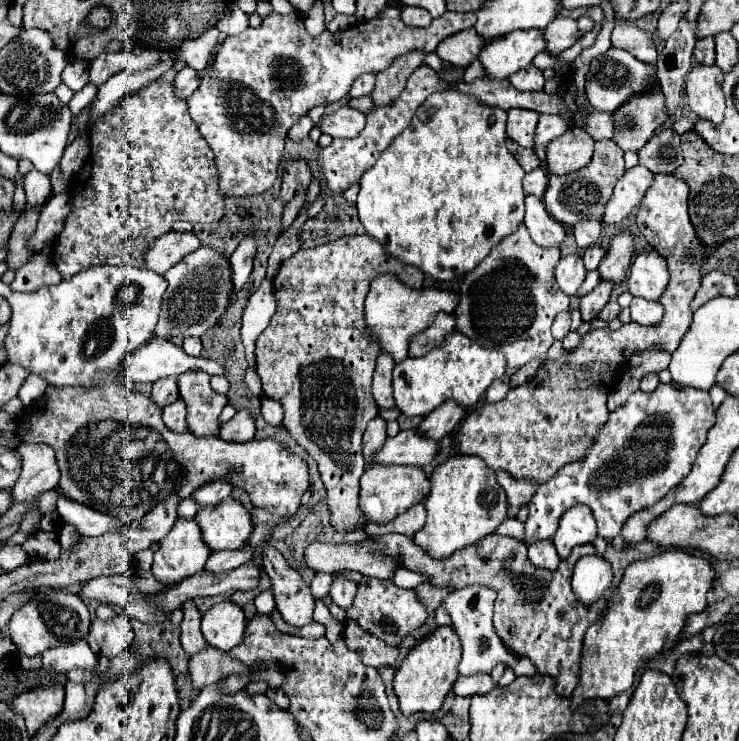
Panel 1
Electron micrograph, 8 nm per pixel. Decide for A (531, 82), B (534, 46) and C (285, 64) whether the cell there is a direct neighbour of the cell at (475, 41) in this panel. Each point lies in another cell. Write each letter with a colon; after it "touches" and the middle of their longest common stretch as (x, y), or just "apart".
A: apart
B: touches (481, 49)
C: touches (451, 35)

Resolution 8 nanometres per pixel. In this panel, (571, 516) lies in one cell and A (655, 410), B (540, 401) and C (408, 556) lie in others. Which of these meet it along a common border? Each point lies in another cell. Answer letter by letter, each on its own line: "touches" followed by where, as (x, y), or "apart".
A: touches (570, 508)
B: apart
C: touches (574, 546)

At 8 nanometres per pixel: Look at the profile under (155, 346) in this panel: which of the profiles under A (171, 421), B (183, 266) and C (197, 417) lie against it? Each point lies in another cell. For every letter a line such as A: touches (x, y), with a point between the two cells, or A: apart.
A: apart
B: touches (166, 339)
C: touches (194, 370)

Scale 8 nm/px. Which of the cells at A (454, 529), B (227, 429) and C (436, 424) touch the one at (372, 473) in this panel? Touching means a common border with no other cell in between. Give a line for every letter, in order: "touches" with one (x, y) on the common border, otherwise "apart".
A: touches (429, 487)
B: apart
C: apart

